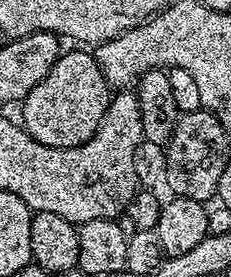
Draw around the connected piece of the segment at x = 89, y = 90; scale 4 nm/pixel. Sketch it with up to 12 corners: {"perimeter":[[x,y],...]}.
{"perimeter":[[71,48],[22,100],[21,125],[84,146],[113,94],[94,53]]}

